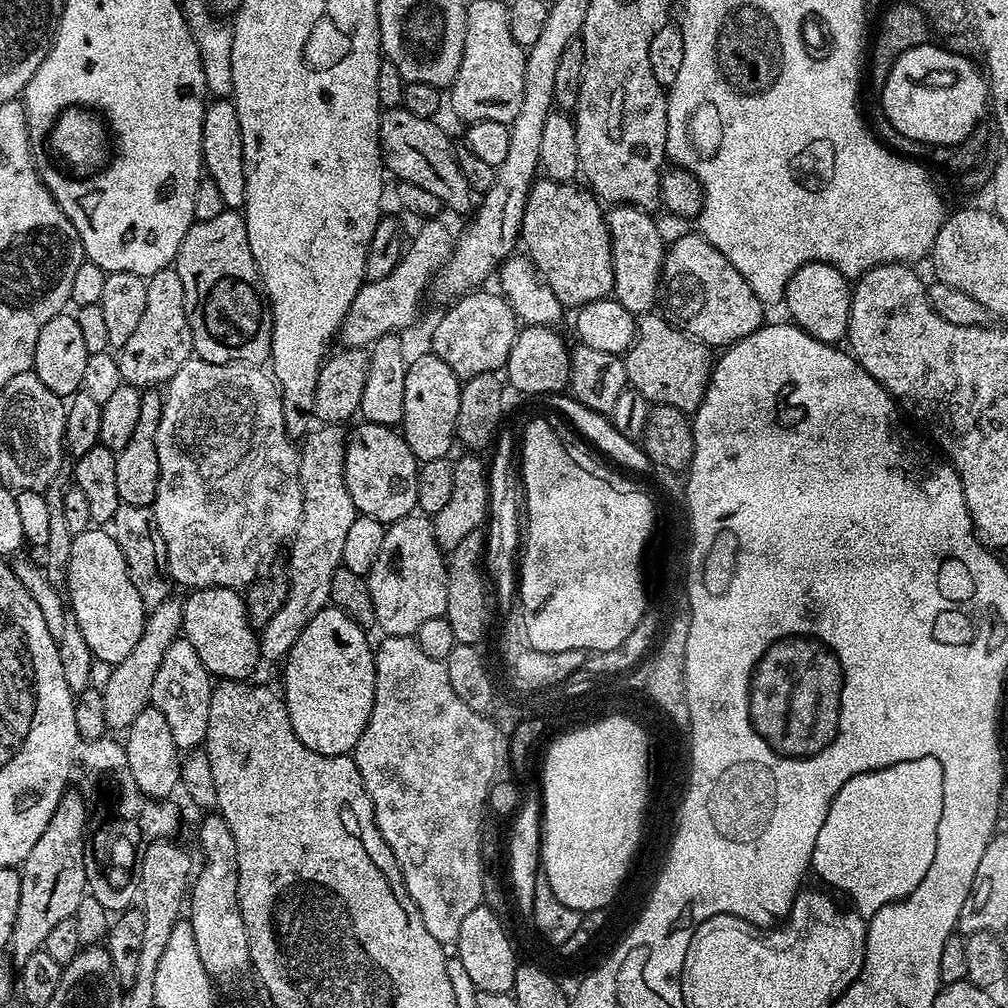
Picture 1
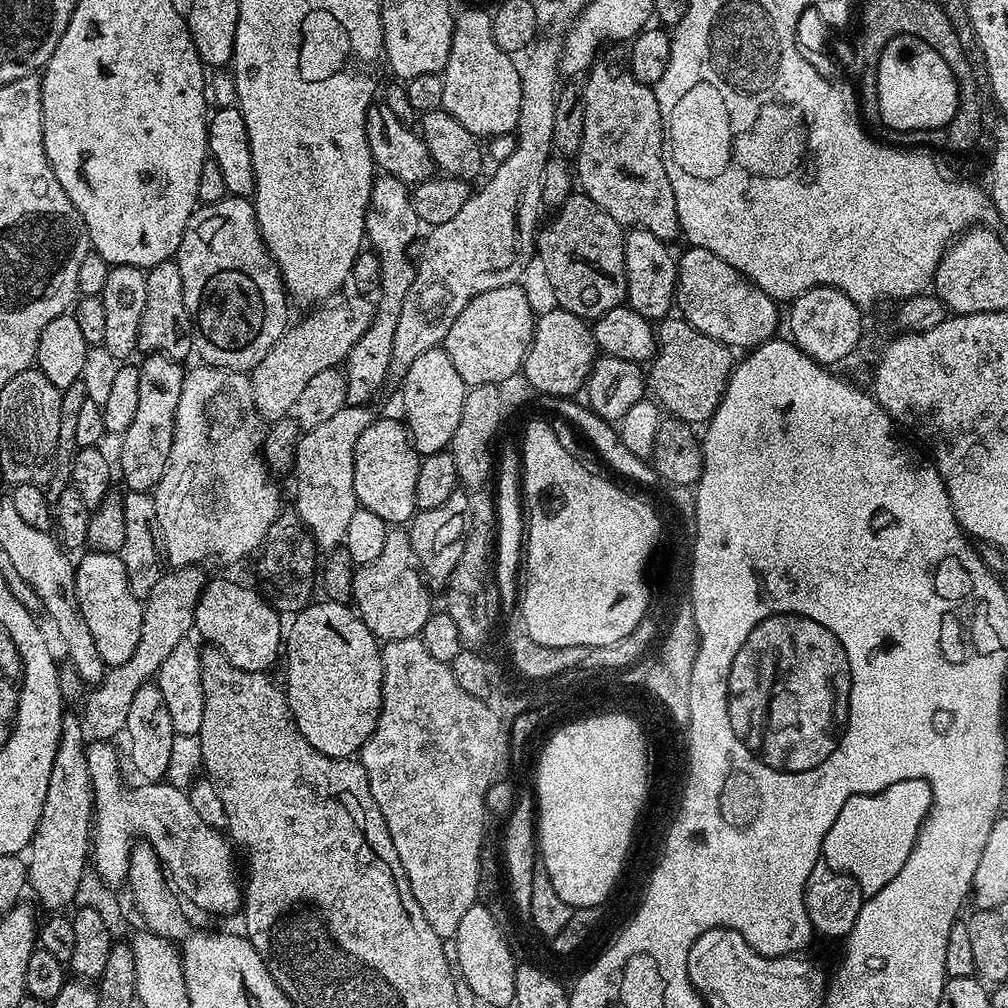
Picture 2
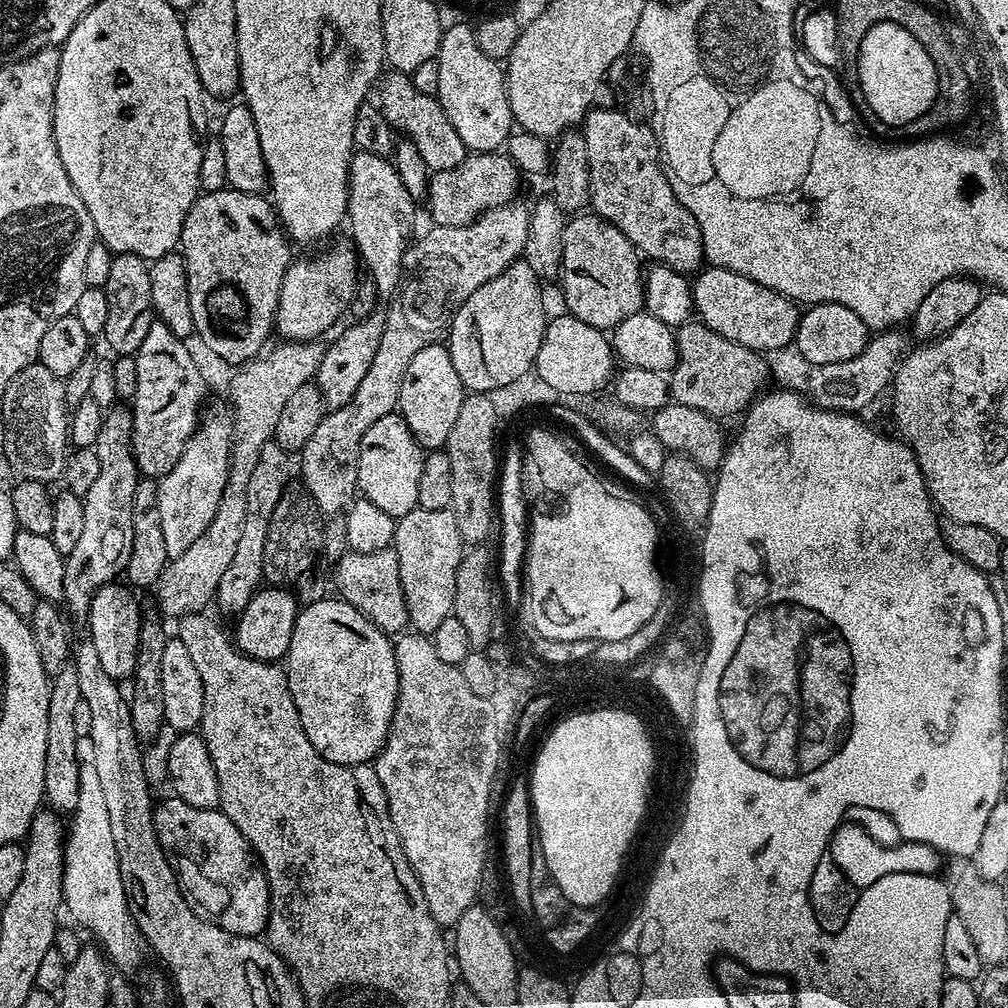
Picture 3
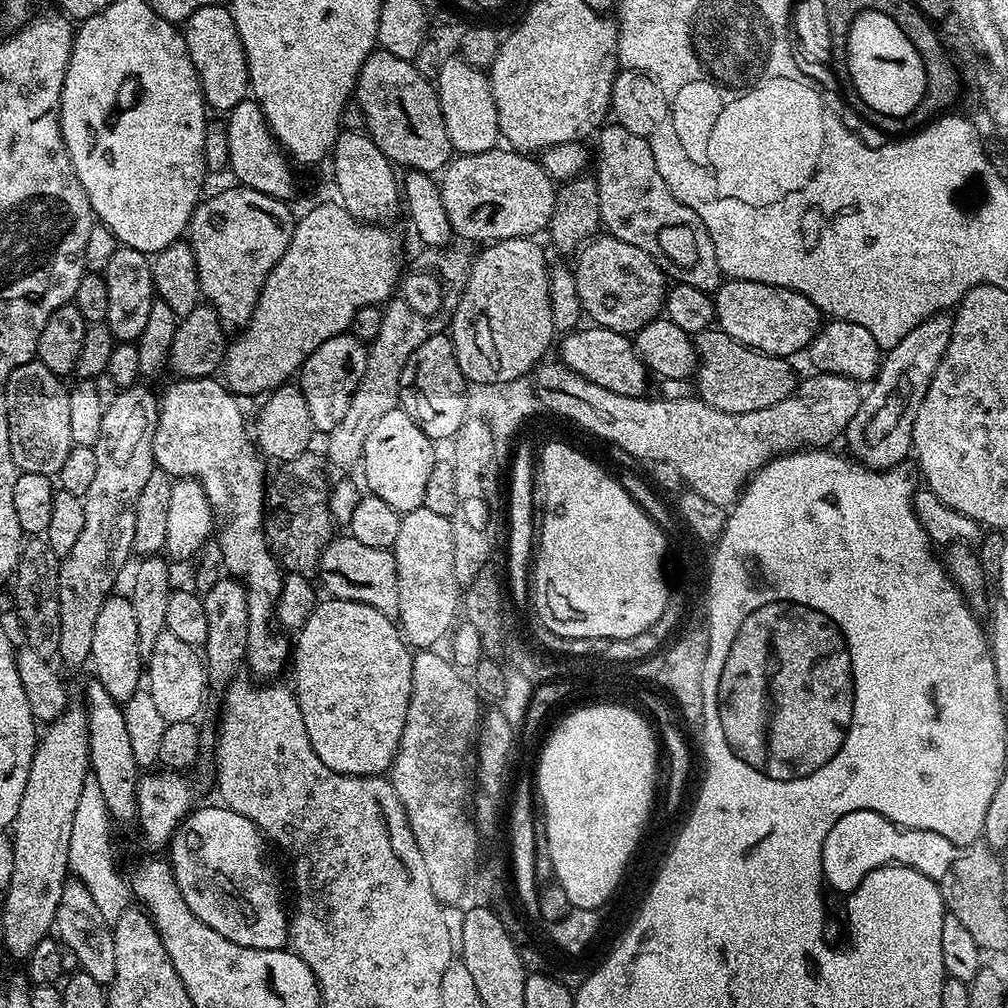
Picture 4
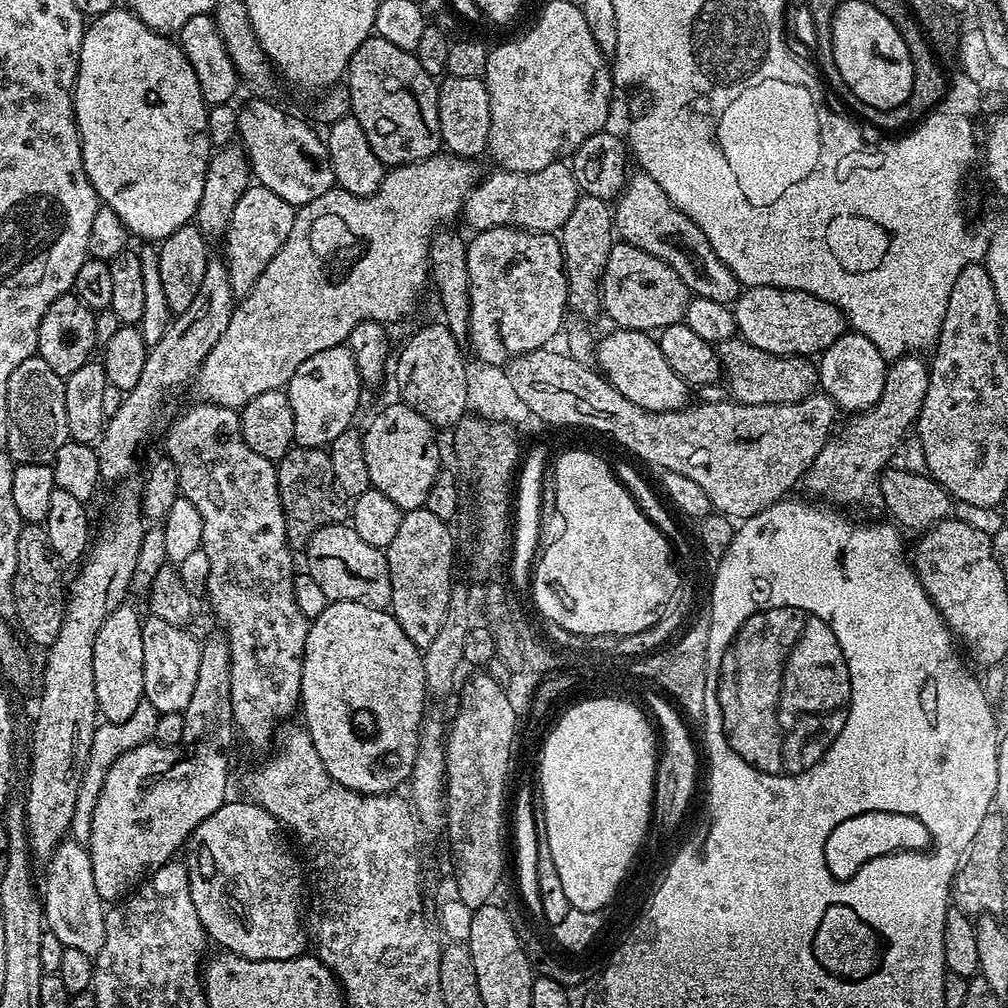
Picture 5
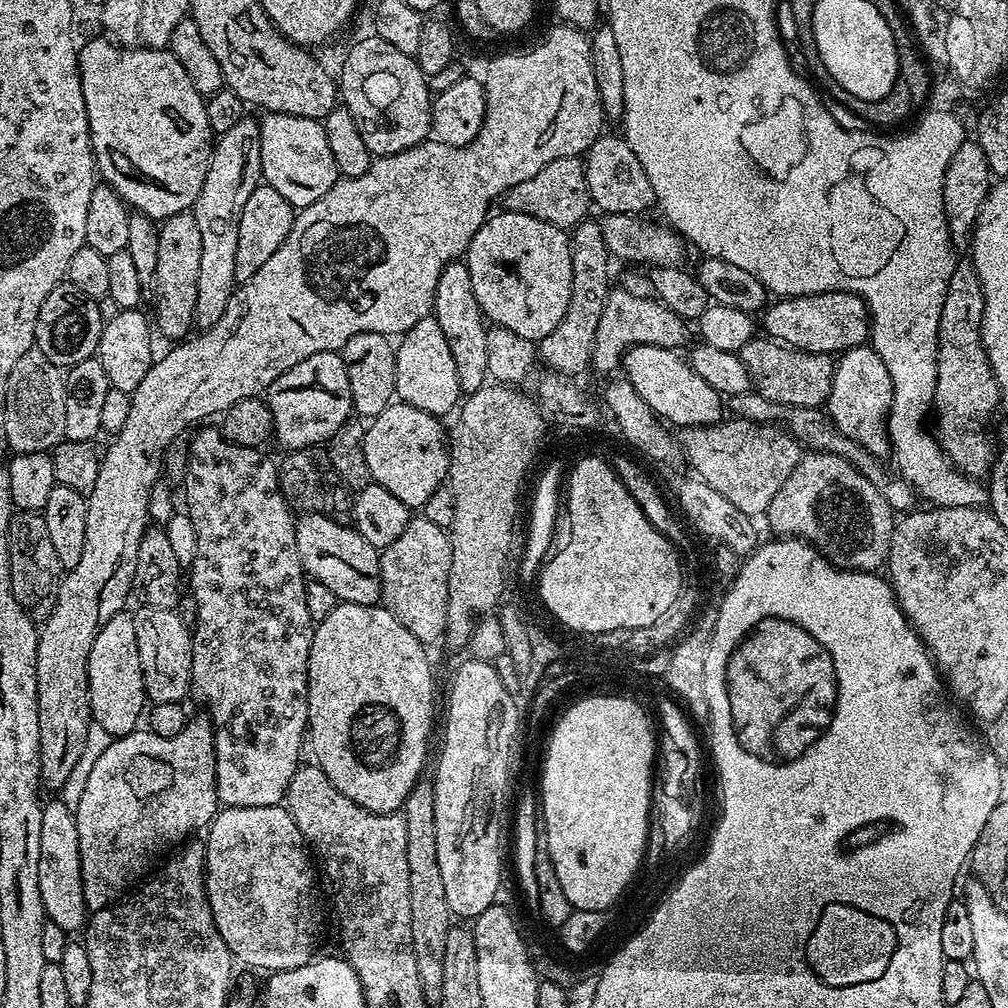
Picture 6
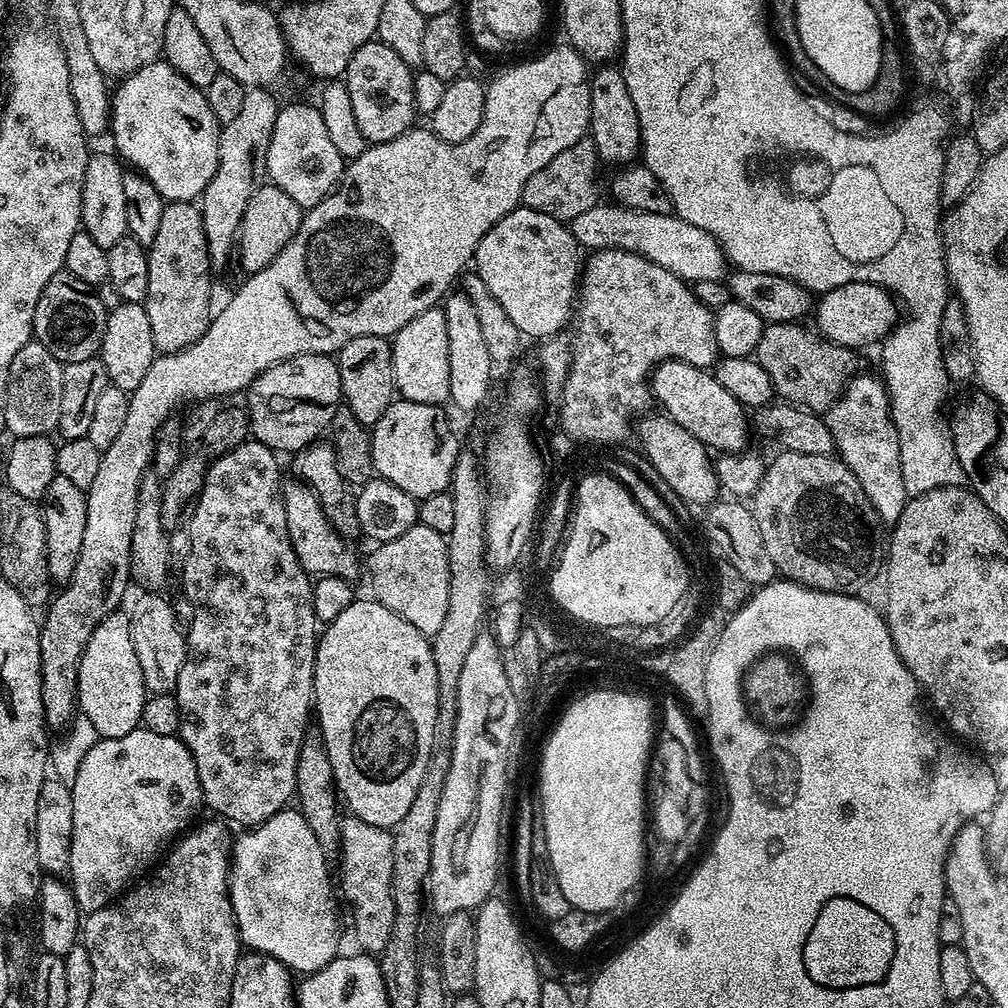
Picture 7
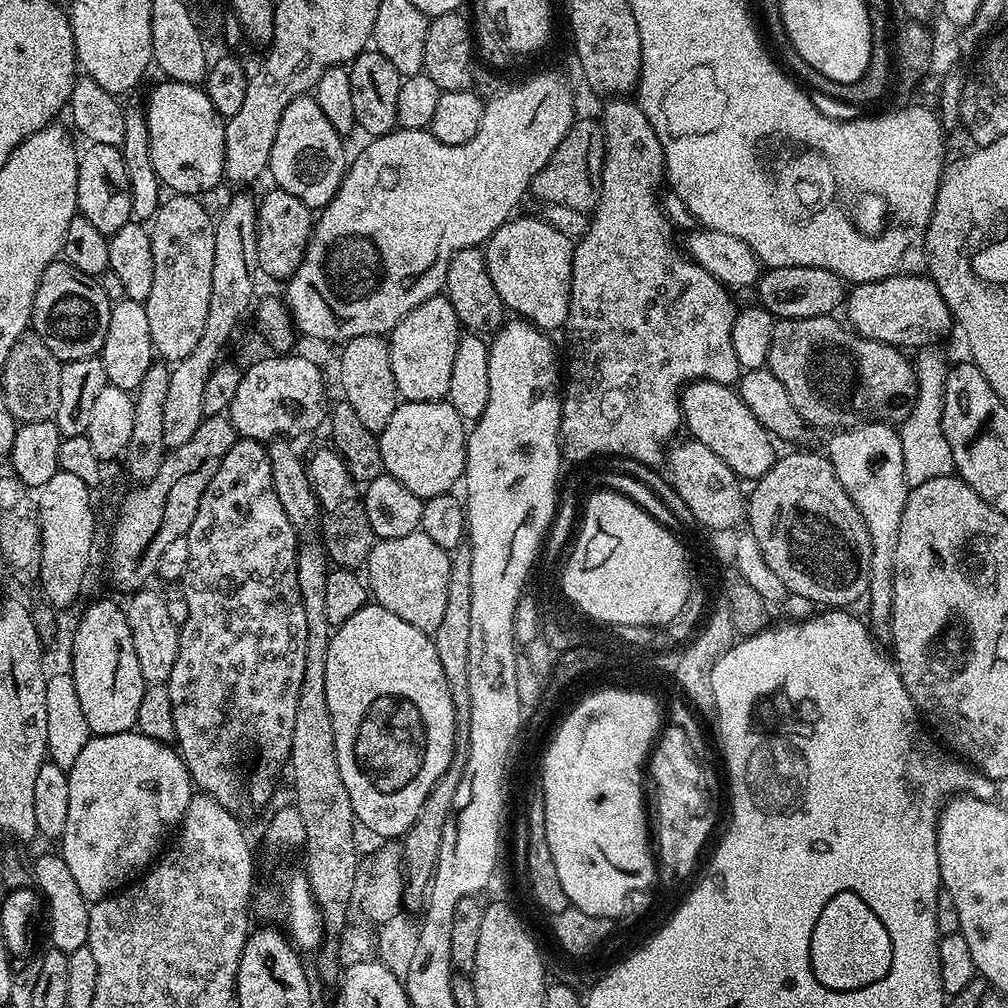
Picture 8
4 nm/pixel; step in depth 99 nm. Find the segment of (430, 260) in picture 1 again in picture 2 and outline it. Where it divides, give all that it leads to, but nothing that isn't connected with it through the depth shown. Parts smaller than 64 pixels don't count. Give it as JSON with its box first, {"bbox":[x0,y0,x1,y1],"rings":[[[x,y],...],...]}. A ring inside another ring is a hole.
{"bbox":[250,294,376,422],"rings":[[[352,294],[349,300],[336,303],[329,303],[313,311],[316,312],[313,316],[308,316],[297,324],[295,321],[285,328],[282,338],[278,338],[266,358],[262,358],[262,362],[258,362],[258,366],[252,369],[250,379],[254,406],[261,421],[275,422],[285,419],[298,402],[298,394],[302,394],[303,388],[310,383],[310,378],[314,378],[314,374],[322,374],[322,370],[343,365],[350,350],[354,350],[358,338],[362,338],[362,334],[370,330],[376,305],[369,297]]]}

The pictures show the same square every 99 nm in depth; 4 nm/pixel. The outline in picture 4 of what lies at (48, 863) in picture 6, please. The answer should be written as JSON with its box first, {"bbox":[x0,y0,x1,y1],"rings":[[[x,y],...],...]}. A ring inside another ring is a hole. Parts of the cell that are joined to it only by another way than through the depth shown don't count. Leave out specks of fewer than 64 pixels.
{"bbox":[54,880,115,986],"rings":[[[70,880],[65,884],[56,911],[54,928],[65,949],[78,958],[81,971],[90,974],[99,984],[107,986],[112,983],[115,969],[113,934],[109,921],[95,905],[94,898],[85,884],[77,880]]]}

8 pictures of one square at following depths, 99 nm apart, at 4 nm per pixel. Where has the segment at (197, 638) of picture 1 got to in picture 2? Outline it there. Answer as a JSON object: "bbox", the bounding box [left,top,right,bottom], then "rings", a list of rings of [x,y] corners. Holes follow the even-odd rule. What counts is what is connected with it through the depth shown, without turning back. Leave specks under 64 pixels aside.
{"bbox":[195,579,282,673],"rings":[[[209,579],[204,585],[196,608],[195,631],[200,631],[199,639],[205,645],[216,648],[238,670],[267,673],[268,667],[282,656],[282,616],[267,599],[263,600],[252,588],[243,588],[232,580]]]}

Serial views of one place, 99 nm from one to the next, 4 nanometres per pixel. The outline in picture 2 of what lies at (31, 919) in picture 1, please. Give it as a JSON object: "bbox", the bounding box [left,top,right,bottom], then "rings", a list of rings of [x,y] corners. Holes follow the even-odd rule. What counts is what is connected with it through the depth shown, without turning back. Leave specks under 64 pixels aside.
{"bbox":[26,714,96,910],"rings":[[[65,714],[62,718],[62,730],[58,750],[54,754],[54,766],[50,768],[50,786],[46,786],[46,802],[42,802],[42,814],[38,818],[36,833],[30,845],[30,853],[26,863],[28,866],[28,888],[36,895],[35,903],[41,909],[64,910],[64,907],[75,901],[78,886],[86,875],[90,864],[90,841],[94,835],[94,813],[96,796],[92,793],[90,766],[86,755],[86,728],[79,715]]]}

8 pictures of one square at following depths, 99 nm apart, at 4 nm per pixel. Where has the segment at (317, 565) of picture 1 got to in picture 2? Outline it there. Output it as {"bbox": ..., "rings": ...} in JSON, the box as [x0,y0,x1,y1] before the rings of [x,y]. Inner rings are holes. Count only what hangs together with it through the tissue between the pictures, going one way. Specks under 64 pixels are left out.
{"bbox":[294,404,374,550],"rings":[[[348,404],[322,426],[307,429],[296,443],[296,505],[294,511],[308,528],[317,549],[331,550],[343,545],[350,518],[357,510],[354,494],[354,450],[366,426],[374,419],[368,404]]]}

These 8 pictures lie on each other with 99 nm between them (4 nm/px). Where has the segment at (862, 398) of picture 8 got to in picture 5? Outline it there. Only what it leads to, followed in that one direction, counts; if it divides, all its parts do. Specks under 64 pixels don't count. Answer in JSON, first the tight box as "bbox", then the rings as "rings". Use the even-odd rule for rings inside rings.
{"bbox":[718,338,818,404],"rings":[[[739,338],[722,342],[718,351],[726,387],[737,404],[796,404],[817,391],[818,368],[811,359],[770,354]]]}

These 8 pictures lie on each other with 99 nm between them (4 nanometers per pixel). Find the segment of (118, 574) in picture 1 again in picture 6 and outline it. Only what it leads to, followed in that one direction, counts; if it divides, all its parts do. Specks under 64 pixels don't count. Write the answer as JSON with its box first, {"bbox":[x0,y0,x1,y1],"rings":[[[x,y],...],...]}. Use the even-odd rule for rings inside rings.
{"bbox":[88,610,146,738],"rings":[[[125,610],[114,614],[102,630],[98,630],[98,638],[94,638],[94,646],[90,646],[90,662],[88,663],[88,689],[90,690],[90,710],[92,723],[102,726],[113,738],[125,736],[137,731],[139,722],[146,712],[144,695],[144,671],[138,658],[138,634],[134,634],[134,615]]]}

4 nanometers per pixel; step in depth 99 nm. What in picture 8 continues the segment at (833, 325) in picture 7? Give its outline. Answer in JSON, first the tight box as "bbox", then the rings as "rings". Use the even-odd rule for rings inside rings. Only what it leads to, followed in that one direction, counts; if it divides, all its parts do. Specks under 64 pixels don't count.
{"bbox":[846,275,954,350],"rings":[[[927,275],[891,276],[881,280],[866,280],[862,284],[855,285],[847,293],[846,309],[848,308],[847,323],[860,336],[871,340],[877,340],[883,344],[889,344],[901,350],[924,350],[929,346],[936,346],[940,339],[954,328],[954,317],[948,303],[942,298],[939,286]]]}

